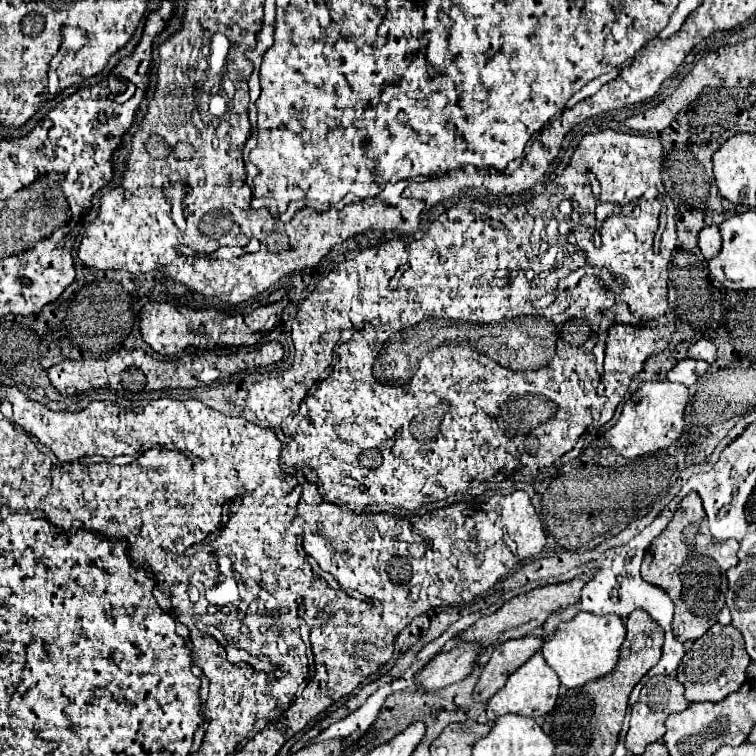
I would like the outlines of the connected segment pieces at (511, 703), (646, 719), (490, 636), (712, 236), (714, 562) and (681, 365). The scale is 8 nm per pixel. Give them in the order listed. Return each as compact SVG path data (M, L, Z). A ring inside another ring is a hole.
M535 653L535 657L531 657L531 661L527 661L527 665L521 665L521 669L517 669L507 685L495 693L495 697L489 699L487 703L487 721L493 723L497 717L507 715L507 713L515 713L515 715L525 715L525 717L541 717L547 715L555 703L557 703L557 691L559 691L559 681L555 677L555 671L543 661L541 653Z
M659 675L653 677L643 689L641 689L641 697L639 701L631 707L631 727L629 733L625 737L625 745L633 755L641 755L645 751L645 747L649 743L655 743L659 739L663 739L665 735L665 719L673 713L679 713L683 709L689 707L689 701L683 695L683 685L669 675Z
M587 571L567 583L557 583L557 585L545 585L545 587L537 587L529 593L517 595L511 601L507 601L501 609L497 609L493 615L481 617L473 627L469 627L467 631L461 633L459 641L487 641L487 645L501 645L503 641L515 639L515 637L525 637L535 633L539 627L543 627L543 623L547 621L547 617L551 613L557 613L561 609L567 609L573 603L579 603L581 597L581 589L585 587L585 583L589 579L593 579L593 571Z
M705 227L699 233L699 247L701 247L701 253L703 253L703 257L707 261L713 259L721 251L721 235L719 235L719 229L717 227Z
M689 493L667 529L649 545L641 565L641 577L661 587L673 601L673 635L677 641L697 641L705 631L717 623L719 611L725 607L727 571L737 565L737 541L719 541L709 533L707 515L697 493Z
M683 359L669 371L669 381L677 381L683 385L693 385L705 371L709 369L707 361L695 361L695 359Z

